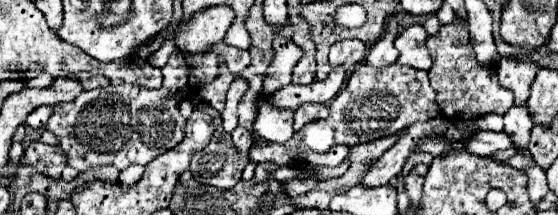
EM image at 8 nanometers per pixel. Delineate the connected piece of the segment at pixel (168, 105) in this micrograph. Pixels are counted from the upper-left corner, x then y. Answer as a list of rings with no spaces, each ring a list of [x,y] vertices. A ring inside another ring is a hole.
[[[224,40],[216,42],[204,54],[172,52],[164,66],[164,84],[158,90],[148,90],[136,84],[106,86],[82,92],[72,102],[60,102],[54,108],[54,116],[48,120],[48,130],[52,130],[60,146],[68,156],[68,164],[78,172],[88,168],[98,168],[112,164],[118,170],[126,170],[130,164],[148,164],[156,156],[168,152],[184,138],[186,118],[178,112],[178,102],[196,94],[198,84],[208,84],[220,74],[218,56],[226,58],[228,70],[238,76],[246,68],[250,54],[228,46]],[[180,82],[188,82],[189,88],[180,88]]]

